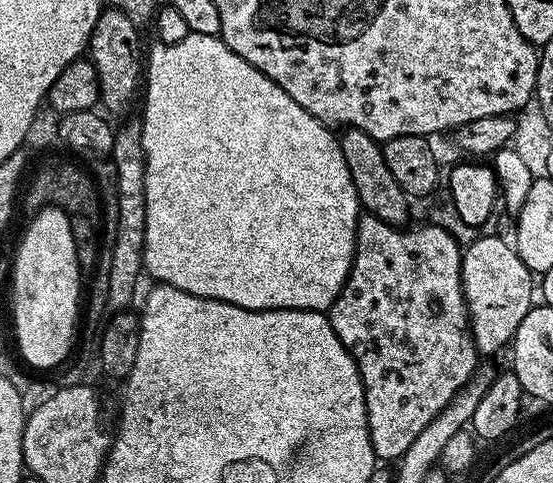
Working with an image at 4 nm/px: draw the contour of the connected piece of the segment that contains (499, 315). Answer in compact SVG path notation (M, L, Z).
M479 236L471 245L462 249L463 293L467 303L467 317L471 319L471 337L480 357L487 358L494 352L508 347L517 334L517 326L533 307L537 284L533 274L521 262L514 247L499 236Z

